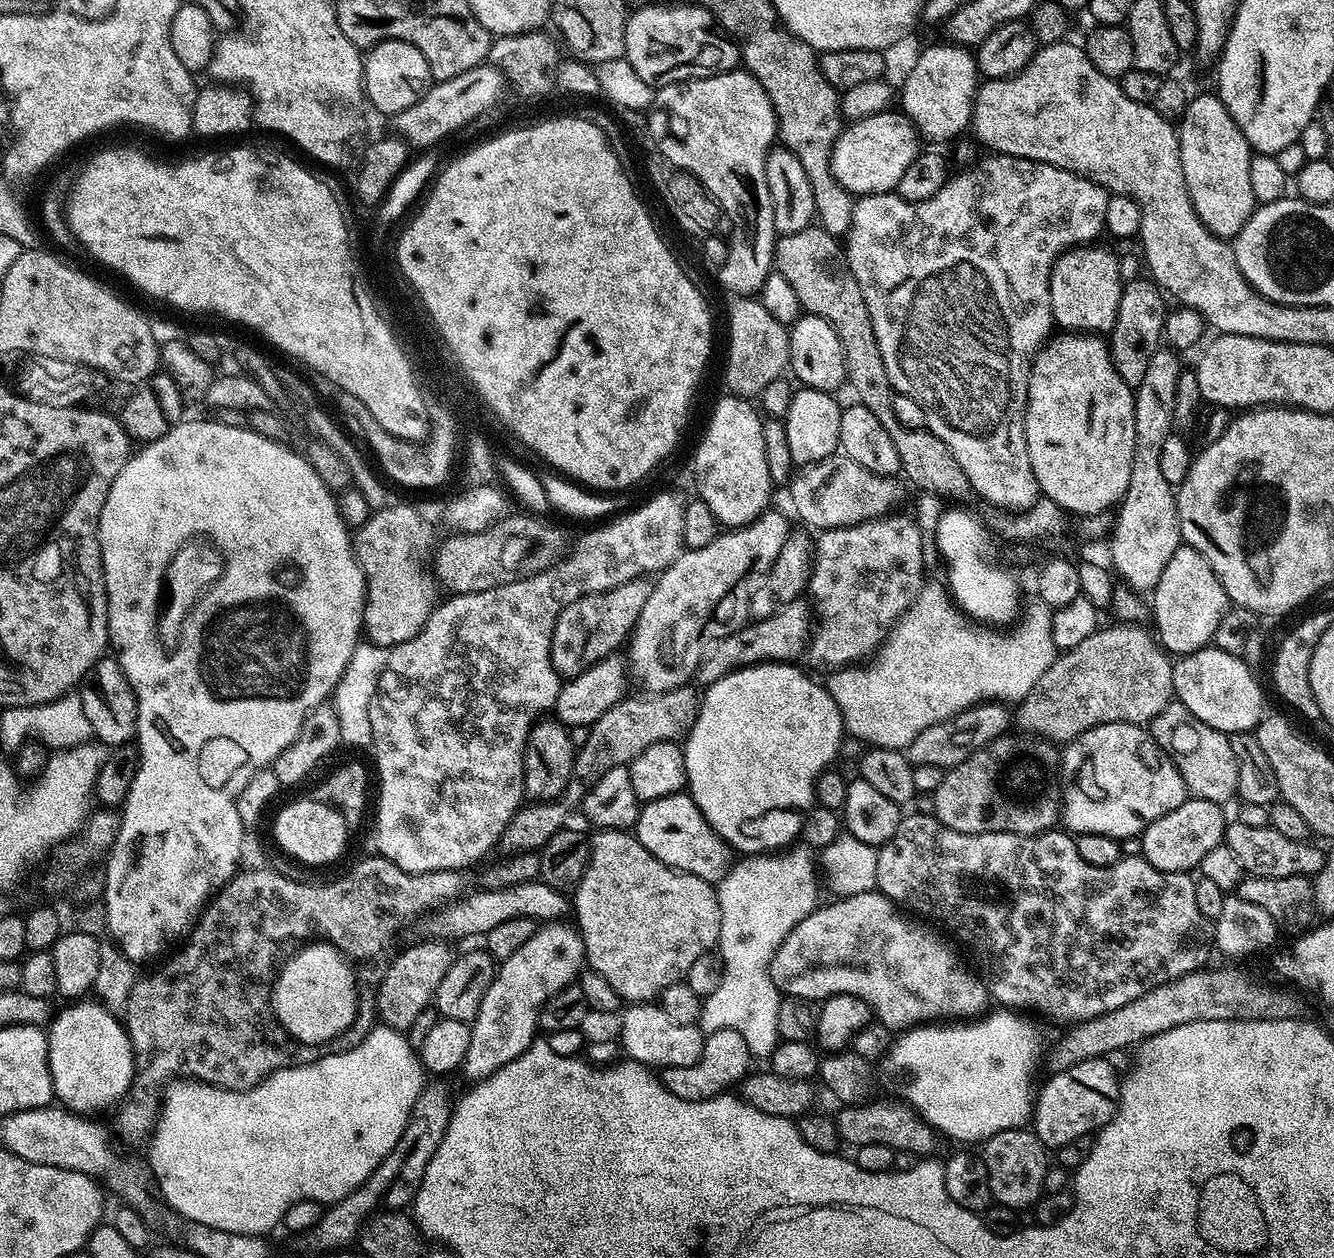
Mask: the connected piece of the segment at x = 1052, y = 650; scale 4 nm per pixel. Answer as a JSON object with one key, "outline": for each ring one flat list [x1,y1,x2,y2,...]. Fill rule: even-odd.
{"outline":[[932,582,925,583,924,587,920,589,919,594,916,595,916,599,913,600,912,605,909,606,904,612,904,615,892,625,888,633,888,639,880,645,878,651,867,663,863,666,845,666,833,671,831,673,832,677,826,680,828,693,834,698,834,702,838,706,838,710,844,719,847,735,856,736,857,739,863,741,865,745,874,748,904,750,907,749,910,742,914,742,914,738,918,738,918,734,922,734,922,730,926,730,926,726,934,726,943,720,950,720,952,717,957,716,959,712,965,712,968,708,975,708,977,704,1020,700,1027,692,1029,695,1029,693,1035,689,1042,678,1042,674,1046,674,1046,670,1052,666,1057,658,1058,649,1054,646,1054,638,1052,637,1053,609,1049,608,1047,604,1035,602,1036,604,1030,605,1028,609,1025,607,1019,619,1008,628,1010,629,1009,632,995,632,995,627,985,626,983,623,973,622,969,619,954,603,949,589,945,587,943,583,940,584,932,584]]}

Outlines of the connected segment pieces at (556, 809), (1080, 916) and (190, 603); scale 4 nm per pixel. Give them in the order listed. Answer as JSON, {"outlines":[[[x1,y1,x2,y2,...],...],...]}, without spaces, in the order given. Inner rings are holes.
{"outlines":[[[688,691,653,692,632,697,629,695,627,698,621,698,614,706,610,706,610,710,602,714,602,718,598,718,590,725,590,738,586,738,586,743,576,749,572,777,562,802,532,802,527,806,521,806,506,826,502,837,503,847,508,847,507,851,512,854,543,848,546,842,550,842,550,838,554,838,554,834,561,832,567,825,564,823,568,820,568,808,574,807,575,804,577,807,588,793,588,789,599,782,602,774,606,774,612,768,631,764,634,758,638,758,638,754,642,754,642,750,658,742,683,741,694,726,698,711,697,693,695,696]],[[927,814,928,816,908,816,905,815,900,821,898,830,894,834,894,838,890,838,885,844,879,845,877,851,877,880,876,888,883,896,888,897,893,904,897,906,905,906,909,904,912,908,917,908,920,912,944,912,946,919,952,923,952,928,956,931,956,936,965,944,966,947,972,948,972,956,976,959,975,967,978,969,979,975,984,981,984,985,988,988,988,995,993,1001,996,1000,997,1005,1003,1006,1008,1010,1019,1010,1021,1013,1029,1014,1028,1012,1037,1012,1040,1016,1045,1016,1048,1020,1057,1020,1063,1026,1071,1026,1080,1024,1084,1020,1089,1020,1095,1016,1106,1014,1110,1010,1116,1010,1118,1006,1126,1006,1126,1002,1134,1002,1134,998,1138,998,1142,994,1146,994,1146,990,1154,990,1154,986,1164,984,1168,980,1178,978,1187,972,1193,972,1199,968,1205,967,1209,963,1208,960,1214,953,1214,928,1208,919,1202,914,1202,910,1198,910,1198,901,1194,898,1194,886,1196,880,1187,872,1163,872,1154,866,1150,866,1150,862,1145,860,1143,855,1138,857,1123,857,1114,866,1109,868,1099,868,1098,866,1090,866,1090,862,1082,862,1082,854,1078,854,1078,846,1075,839,1061,830,1049,830,1047,832,1039,832,1036,836,1023,836,1022,834,1010,834,1009,832,987,832,986,834,962,834,958,830,950,830,946,826,942,826,942,822,936,820,935,815]],[[188,532,171,548,165,572,160,572,158,595,152,611,152,640,160,648,163,660,172,660,184,648,184,636,188,623,200,608,200,604,224,580,228,559,224,548,218,546,215,534]]]}

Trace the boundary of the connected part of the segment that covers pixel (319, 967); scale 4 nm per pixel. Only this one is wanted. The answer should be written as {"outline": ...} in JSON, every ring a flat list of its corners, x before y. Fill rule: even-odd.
{"outline":[[312,942,291,955,279,969,272,1006,283,1028,303,1044,320,1046,349,1028,358,1009,351,965,339,949,327,942]]}

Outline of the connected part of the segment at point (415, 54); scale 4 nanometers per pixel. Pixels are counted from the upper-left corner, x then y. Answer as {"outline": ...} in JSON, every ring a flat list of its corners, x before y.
{"outline":[[383,40,380,44,371,45,364,56,364,96,380,112,385,112,388,118,398,115,407,107,414,106,432,87,432,71,426,58,410,42,401,40]]}

